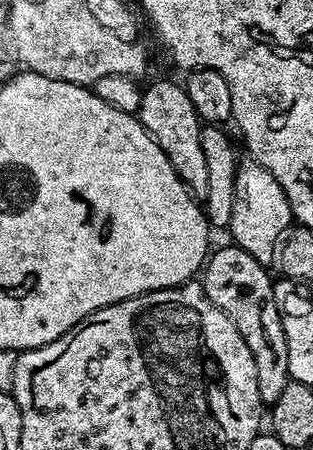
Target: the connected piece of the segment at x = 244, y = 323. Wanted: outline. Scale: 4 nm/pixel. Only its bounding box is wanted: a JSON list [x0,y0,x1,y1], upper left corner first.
[199,246,290,406]

